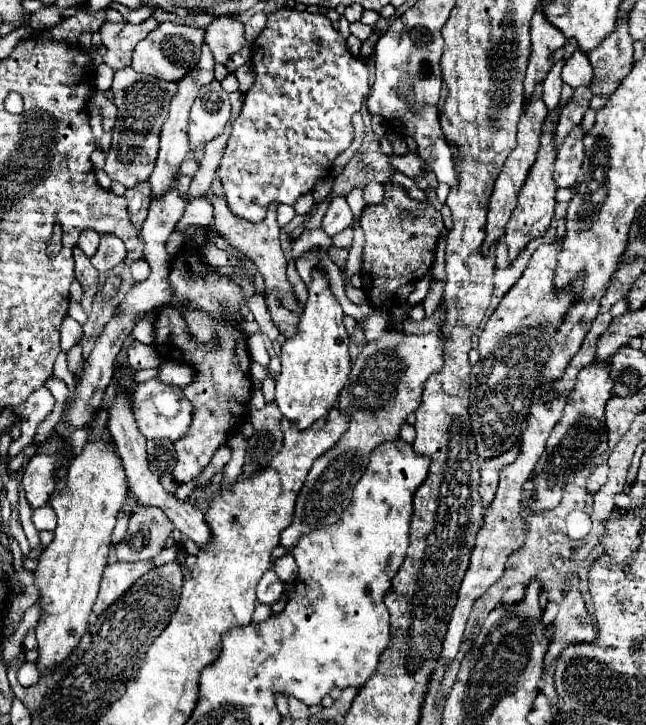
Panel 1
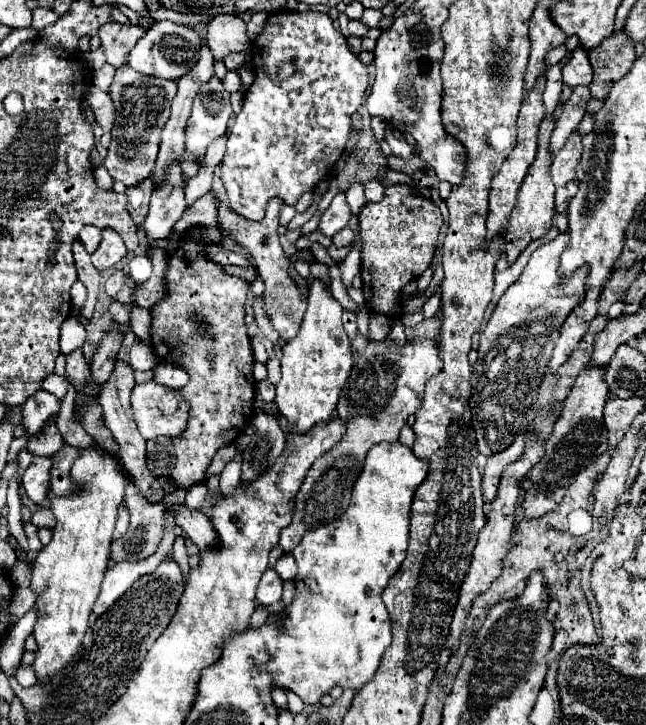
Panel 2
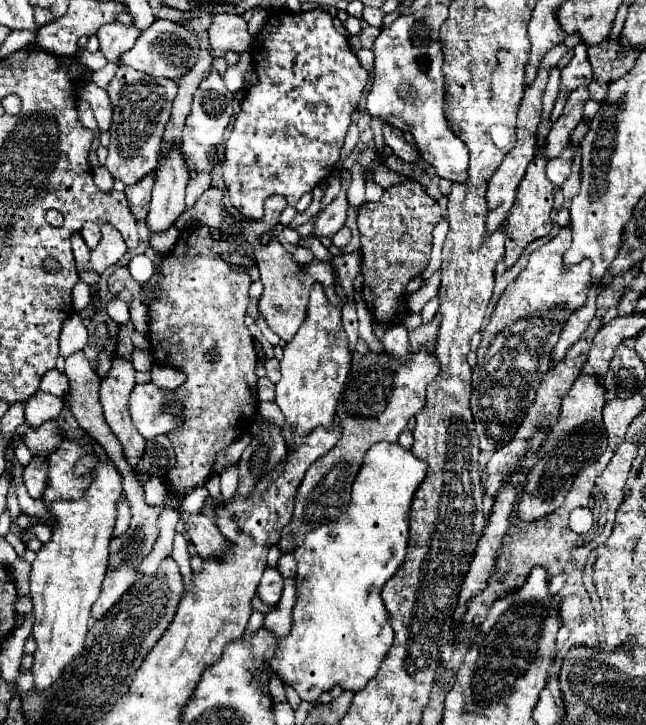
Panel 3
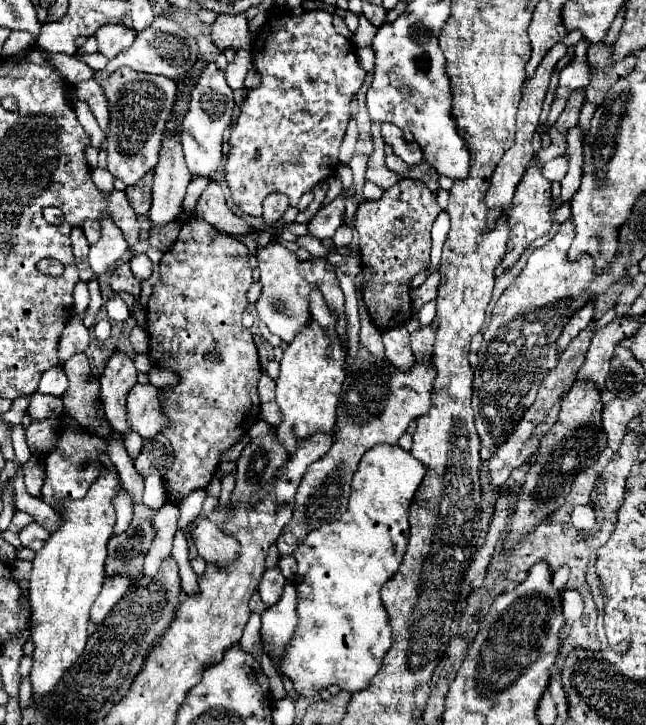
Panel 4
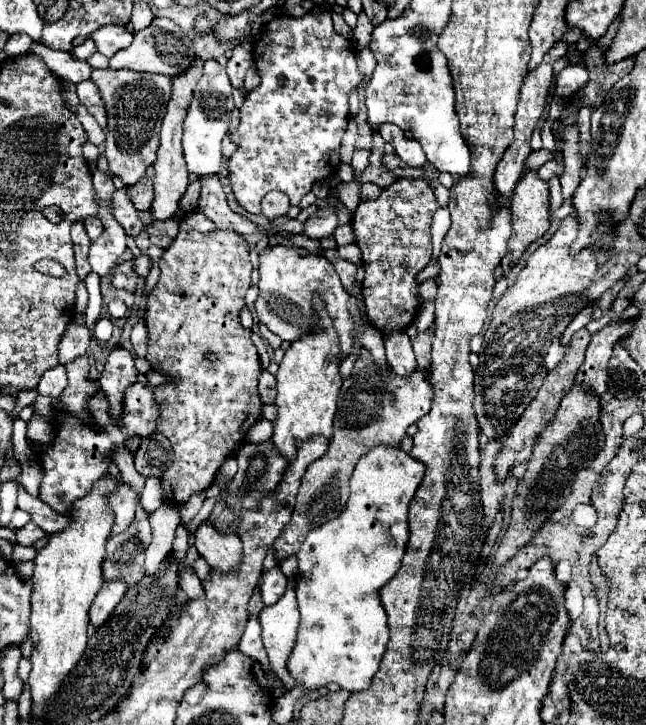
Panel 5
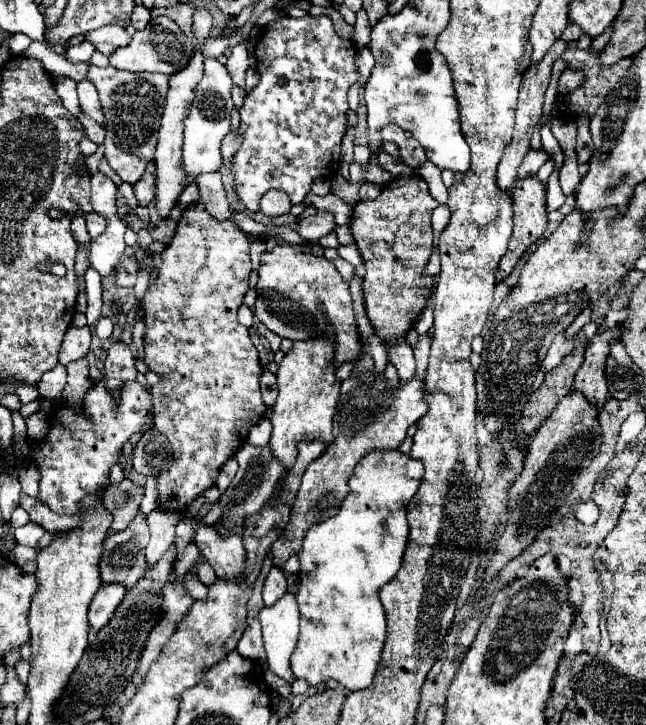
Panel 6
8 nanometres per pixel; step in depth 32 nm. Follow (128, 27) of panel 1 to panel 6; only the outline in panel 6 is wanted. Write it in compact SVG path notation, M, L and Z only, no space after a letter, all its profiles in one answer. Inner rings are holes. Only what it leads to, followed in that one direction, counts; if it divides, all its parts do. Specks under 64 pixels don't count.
M102 26L90 34L86 34L86 40L90 40L96 50L100 50L104 56L110 56L116 48L130 44L130 34L122 26Z

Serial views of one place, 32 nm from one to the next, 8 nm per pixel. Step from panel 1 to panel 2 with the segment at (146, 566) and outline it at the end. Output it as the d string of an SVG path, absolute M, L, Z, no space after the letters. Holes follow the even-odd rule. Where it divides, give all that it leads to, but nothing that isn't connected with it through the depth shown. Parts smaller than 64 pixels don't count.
M166 512L166 524L168 524L166 534L164 534L164 538L160 542L160 550L154 556L150 556L150 558L146 558L142 562L118 562L118 564L108 566L108 570L104 574L104 580L102 580L100 596L98 596L96 604L94 604L94 614L96 616L104 614L140 576L150 574L150 572L156 570L162 556L174 544L174 518L168 512Z

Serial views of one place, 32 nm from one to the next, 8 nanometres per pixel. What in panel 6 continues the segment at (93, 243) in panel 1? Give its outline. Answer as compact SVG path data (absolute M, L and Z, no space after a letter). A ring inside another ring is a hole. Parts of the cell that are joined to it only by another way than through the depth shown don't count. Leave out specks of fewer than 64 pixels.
M92 212L92 214L86 216L86 228L88 228L90 238L94 240L94 238L98 238L98 236L104 232L104 228L106 228L106 220L104 220L102 216L98 216L96 212Z

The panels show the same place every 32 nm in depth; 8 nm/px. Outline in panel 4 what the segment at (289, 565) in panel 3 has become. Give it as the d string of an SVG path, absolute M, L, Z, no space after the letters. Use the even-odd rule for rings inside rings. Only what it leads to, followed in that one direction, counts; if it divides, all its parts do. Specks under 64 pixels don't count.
M292 554L282 556L280 562L278 562L278 568L280 568L284 578L294 578L296 576L296 560L294 560L294 556Z

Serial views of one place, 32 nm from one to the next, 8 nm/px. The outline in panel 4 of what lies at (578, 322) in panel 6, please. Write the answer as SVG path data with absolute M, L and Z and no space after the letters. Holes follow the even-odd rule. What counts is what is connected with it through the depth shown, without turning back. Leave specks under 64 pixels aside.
M590 300L590 302L588 302L584 308L580 308L580 310L568 320L568 324L564 326L564 330L562 330L562 334L560 334L558 342L556 342L558 352L564 352L566 346L570 344L570 340L574 340L584 328L588 328L588 324L592 322L592 318L594 318L594 302Z

